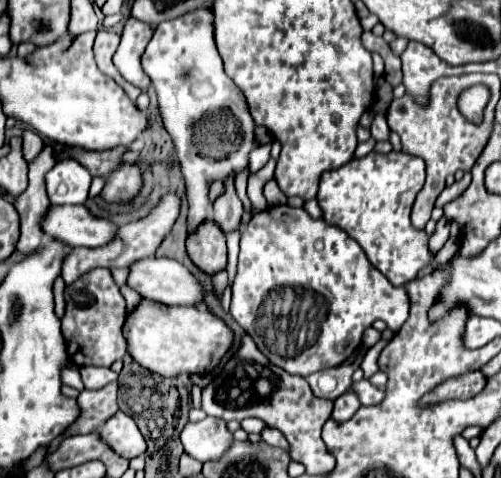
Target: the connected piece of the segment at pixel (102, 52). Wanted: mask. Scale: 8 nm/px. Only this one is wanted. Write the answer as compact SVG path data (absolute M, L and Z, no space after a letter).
M99 31L97 37L95 37L95 45L93 45L95 61L97 61L97 67L99 67L105 75L113 77L113 79L125 89L125 93L135 101L135 99L141 95L141 89L129 85L129 83L123 79L123 75L117 71L117 67L113 65L113 55L115 55L117 47L119 47L119 35L117 35L117 33L113 33L113 31Z

